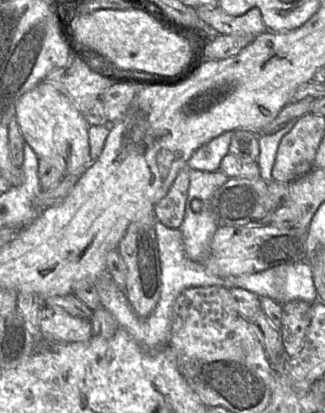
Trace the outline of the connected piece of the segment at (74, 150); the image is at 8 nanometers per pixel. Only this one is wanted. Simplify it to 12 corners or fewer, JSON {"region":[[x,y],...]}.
{"region":[[47,80],[19,98],[16,121],[39,158],[81,177],[90,125]]}

